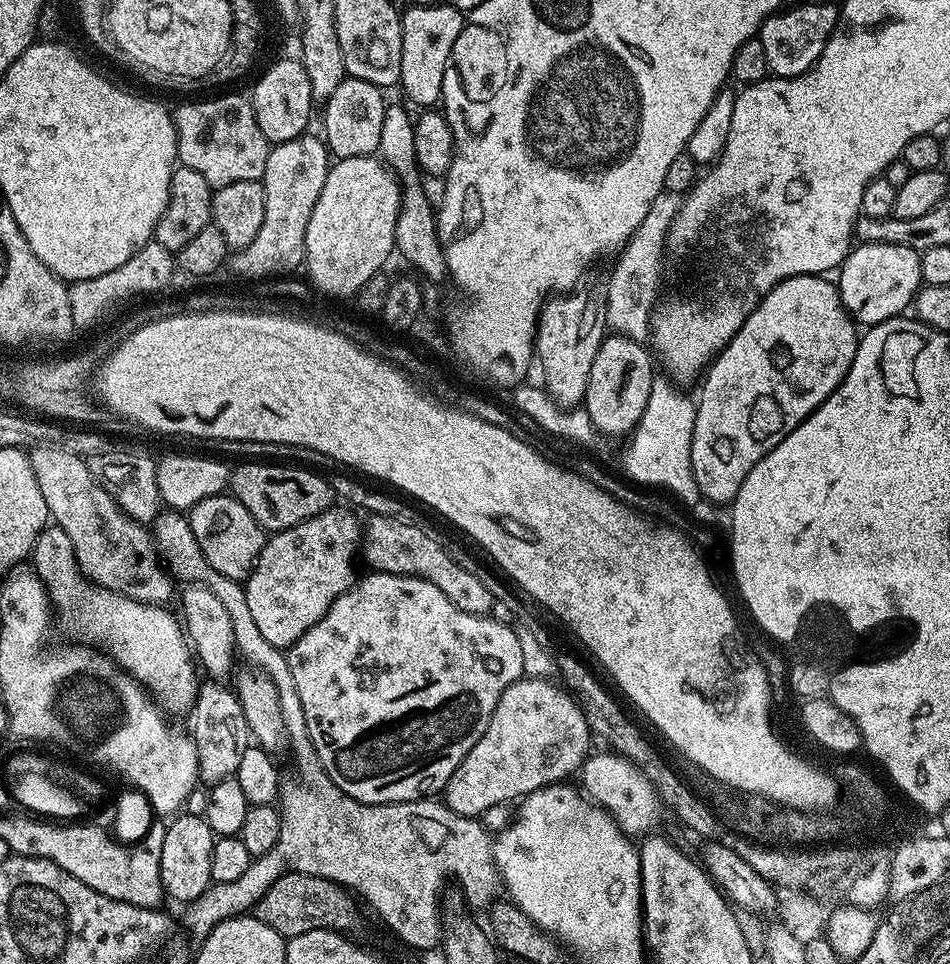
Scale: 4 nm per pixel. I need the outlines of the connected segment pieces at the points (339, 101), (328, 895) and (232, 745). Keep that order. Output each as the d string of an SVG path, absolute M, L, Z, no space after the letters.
M345 78L338 86L338 90L334 90L334 94L330 94L330 98L323 101L322 139L328 145L329 153L336 160L371 156L377 151L386 107L384 96L385 93L375 88L370 82Z
M287 871L262 894L254 915L285 938L306 934L315 928L331 928L334 932L352 934L360 924L359 907L357 897L344 885L321 876Z
M218 680L203 681L197 687L195 702L188 716L192 720L190 735L198 750L200 779L208 786L235 775L252 738L235 691L222 684Z

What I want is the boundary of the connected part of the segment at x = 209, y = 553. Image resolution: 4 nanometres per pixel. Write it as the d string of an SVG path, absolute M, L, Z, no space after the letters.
M221 494L210 498L202 498L202 502L198 502L187 513L187 517L190 522L190 530L194 530L194 538L198 538L198 546L202 550L206 562L210 562L210 566L226 578L241 582L247 580L256 564L256 559L262 554L266 541L266 530L257 522L254 514L242 502L238 502L235 496Z

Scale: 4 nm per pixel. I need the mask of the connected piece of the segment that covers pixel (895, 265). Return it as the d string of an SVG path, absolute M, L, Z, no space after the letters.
M886 242L857 243L840 264L838 274L840 297L852 319L860 326L881 324L907 313L922 287L920 253L910 246Z

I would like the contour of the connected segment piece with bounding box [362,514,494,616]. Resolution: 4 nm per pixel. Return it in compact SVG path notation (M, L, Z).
M369 515L362 524L362 556L368 559L368 568L403 576L421 576L434 582L458 610L479 616L491 613L494 601L490 591L470 570L463 569L451 556L446 544L435 540L420 524L398 522L394 517Z

